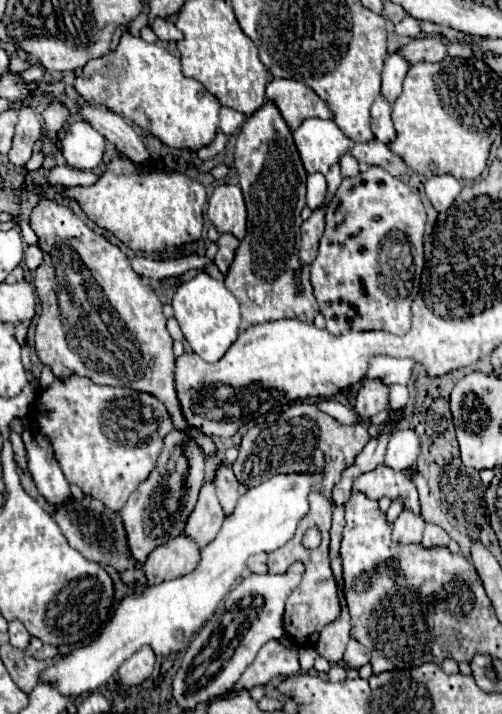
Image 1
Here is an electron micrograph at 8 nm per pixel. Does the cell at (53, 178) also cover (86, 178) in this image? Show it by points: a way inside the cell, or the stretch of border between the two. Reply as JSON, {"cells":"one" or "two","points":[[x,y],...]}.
{"cells":"one","points":[[69,178]]}

